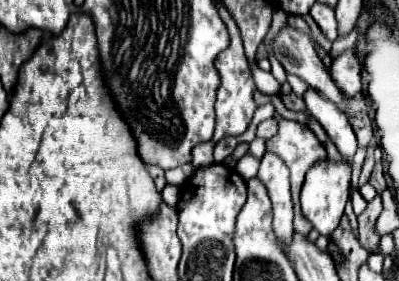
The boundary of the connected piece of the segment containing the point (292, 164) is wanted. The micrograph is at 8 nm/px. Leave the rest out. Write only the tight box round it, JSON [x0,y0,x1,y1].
[267,113,327,235]

